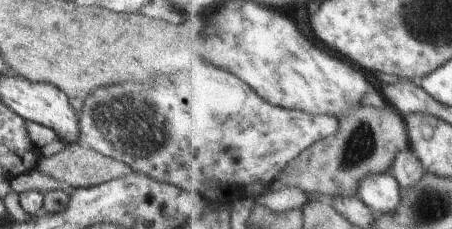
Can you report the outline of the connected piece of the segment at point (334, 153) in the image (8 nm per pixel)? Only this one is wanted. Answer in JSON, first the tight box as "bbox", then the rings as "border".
{"bbox":[272,104,411,197],"border":[[[359,104],[339,121],[339,130],[333,136],[317,141],[300,154],[272,184],[275,191],[285,186],[301,188],[307,194],[325,194],[329,197],[349,194],[357,197],[359,180],[369,174],[390,172],[399,152],[411,150],[407,124],[391,106],[377,107]]]}

